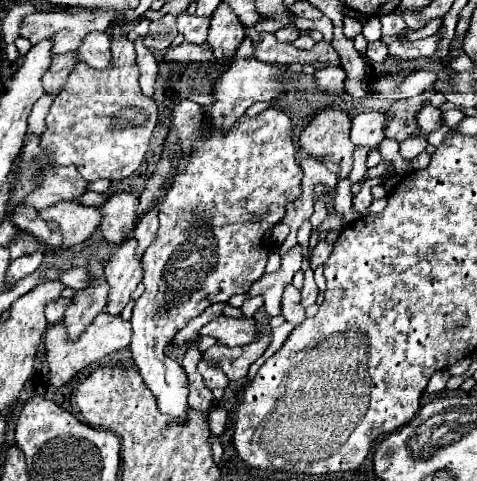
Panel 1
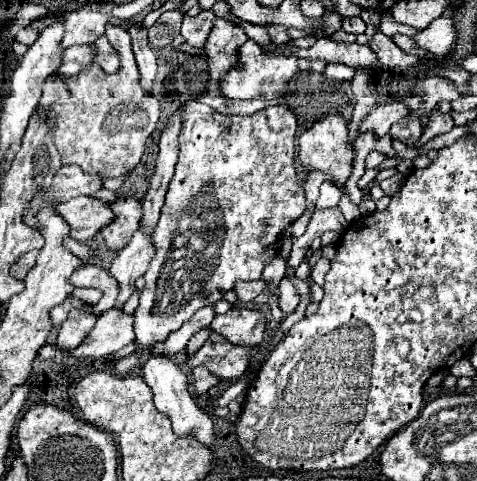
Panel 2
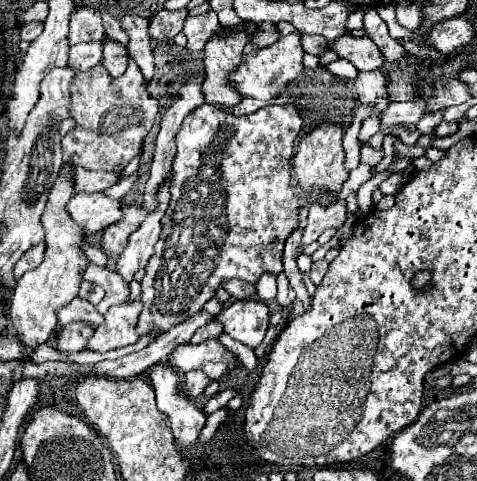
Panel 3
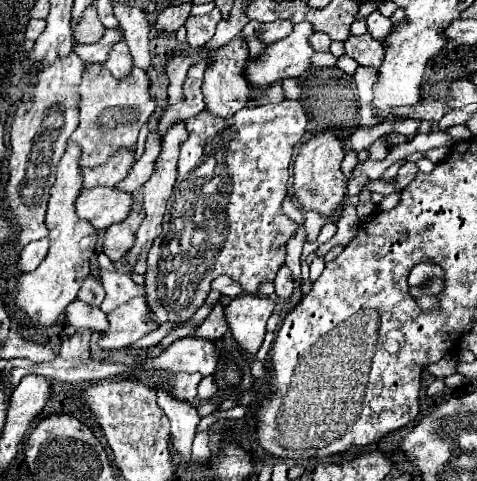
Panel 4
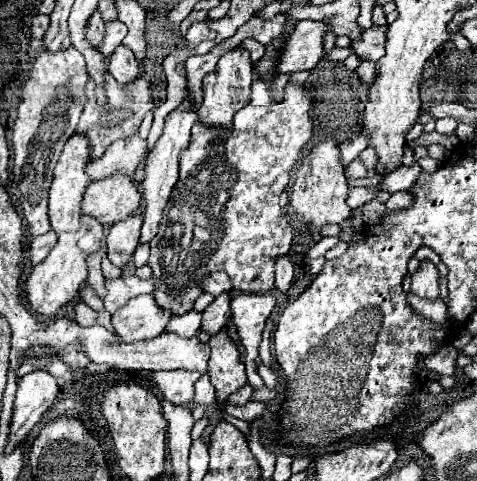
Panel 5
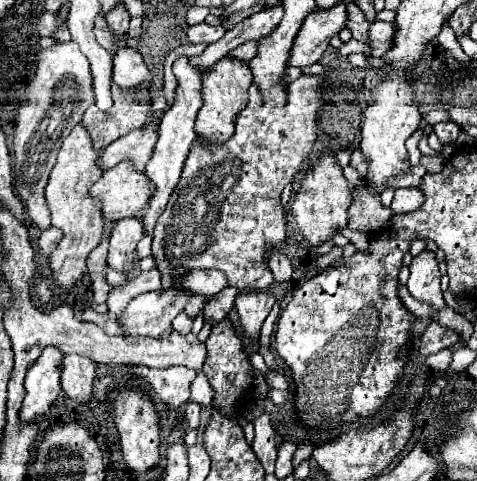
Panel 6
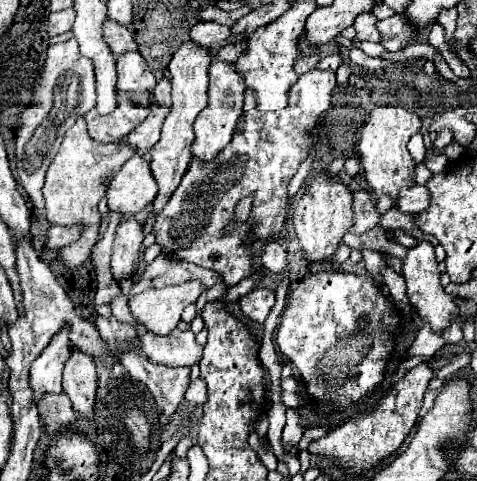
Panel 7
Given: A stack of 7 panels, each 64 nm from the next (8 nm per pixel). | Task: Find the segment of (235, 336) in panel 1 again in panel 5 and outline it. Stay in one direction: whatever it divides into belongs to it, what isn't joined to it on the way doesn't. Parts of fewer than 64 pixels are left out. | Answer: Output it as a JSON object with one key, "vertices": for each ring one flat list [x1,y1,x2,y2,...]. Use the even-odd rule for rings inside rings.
{"vertices":[[238,294,230,302,232,322,236,326,242,346,246,348,244,364,246,364,248,384,254,390,264,388,264,382,256,372,256,358,258,358,258,346,262,342,264,322,268,320,274,304,276,304,276,298,272,294]]}

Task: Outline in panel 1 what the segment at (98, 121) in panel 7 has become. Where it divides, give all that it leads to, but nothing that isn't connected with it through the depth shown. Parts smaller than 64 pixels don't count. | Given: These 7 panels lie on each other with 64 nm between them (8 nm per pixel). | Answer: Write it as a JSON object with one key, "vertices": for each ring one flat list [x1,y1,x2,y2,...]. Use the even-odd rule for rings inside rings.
{"vertices":[[112,36,112,68,108,72,100,72,84,62,78,62,72,68,62,92,54,98,50,112,46,116,46,132,42,138,44,142,42,148,48,152,48,158,54,164,76,166,86,182,94,182,98,178,122,180,128,178,142,164,156,120,158,120,158,108,154,100,146,98,138,86,134,44,128,42,124,36]]}

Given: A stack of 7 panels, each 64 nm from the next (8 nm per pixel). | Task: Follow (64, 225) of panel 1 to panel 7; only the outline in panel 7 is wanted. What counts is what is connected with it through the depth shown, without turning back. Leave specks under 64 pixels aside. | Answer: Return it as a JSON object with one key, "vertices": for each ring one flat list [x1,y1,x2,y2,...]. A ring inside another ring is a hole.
{"vertices":[[132,156,122,164,118,172,104,178,108,208,118,214,136,214,148,206,158,190,148,166,148,160]]}

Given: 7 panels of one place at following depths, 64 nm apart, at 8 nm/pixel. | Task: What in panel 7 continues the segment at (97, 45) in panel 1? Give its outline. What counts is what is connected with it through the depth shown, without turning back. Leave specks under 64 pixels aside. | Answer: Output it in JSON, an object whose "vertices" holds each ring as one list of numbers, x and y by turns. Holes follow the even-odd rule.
{"vertices":[[126,52,116,60,118,84,116,88,128,92,138,106,154,106,152,90,156,86,156,78,150,72,140,52]]}

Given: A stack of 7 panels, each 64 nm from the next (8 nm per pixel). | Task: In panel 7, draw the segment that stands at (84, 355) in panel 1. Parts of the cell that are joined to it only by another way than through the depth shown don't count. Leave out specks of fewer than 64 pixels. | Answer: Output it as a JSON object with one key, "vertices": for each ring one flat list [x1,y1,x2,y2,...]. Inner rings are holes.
{"vertices":[[198,282,166,286,160,290,148,290,148,292,136,294,128,302,128,308,136,324,144,326,152,334,164,336,176,328,182,310,188,304,196,302,202,292,204,292,204,286]]}

